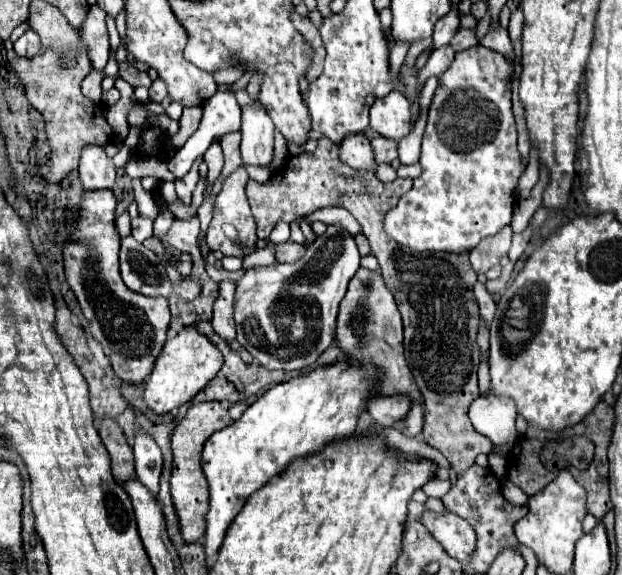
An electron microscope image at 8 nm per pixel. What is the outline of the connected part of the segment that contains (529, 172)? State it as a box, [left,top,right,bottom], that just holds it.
[517,150,539,198]

